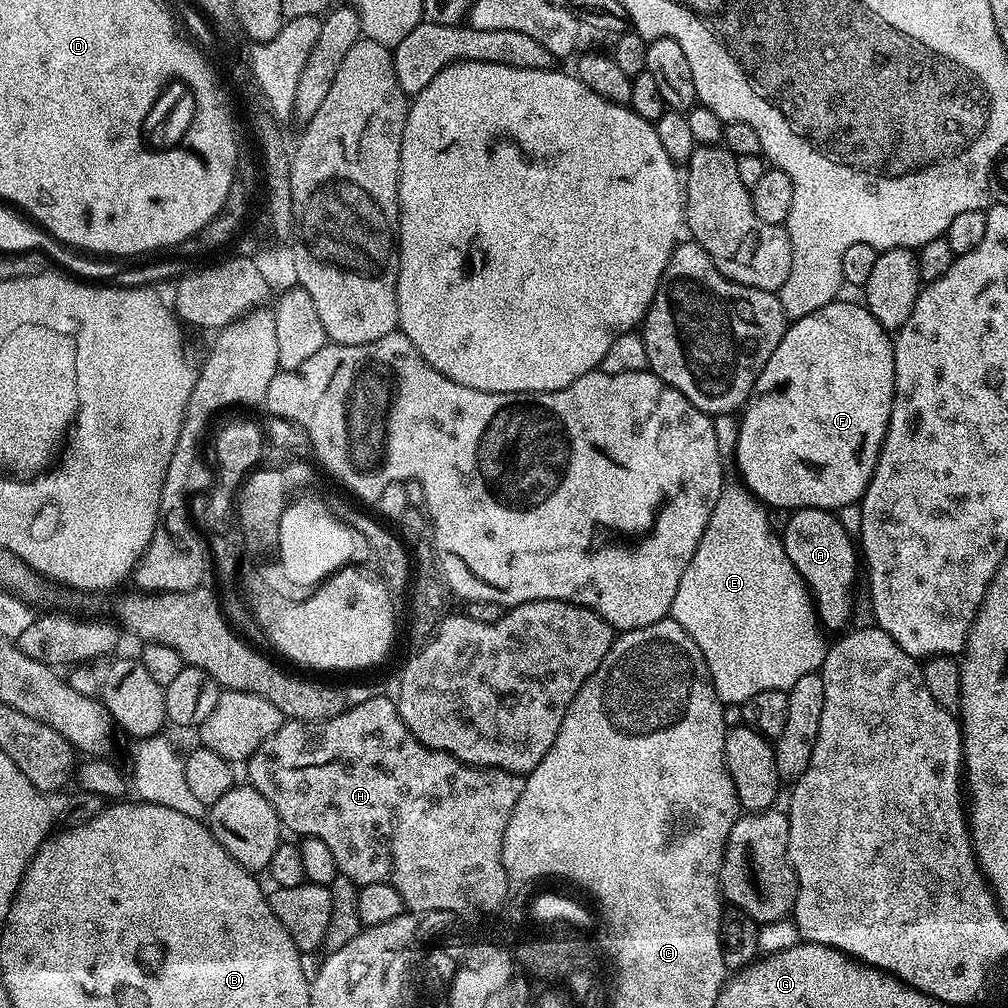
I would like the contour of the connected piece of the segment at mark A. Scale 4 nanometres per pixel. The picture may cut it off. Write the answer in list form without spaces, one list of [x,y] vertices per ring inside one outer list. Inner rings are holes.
[[[826,508],[795,509],[782,539],[790,562],[794,562],[800,576],[812,589],[827,625],[829,622],[832,627],[843,629],[852,610],[851,584],[856,574],[856,554],[837,513]]]

